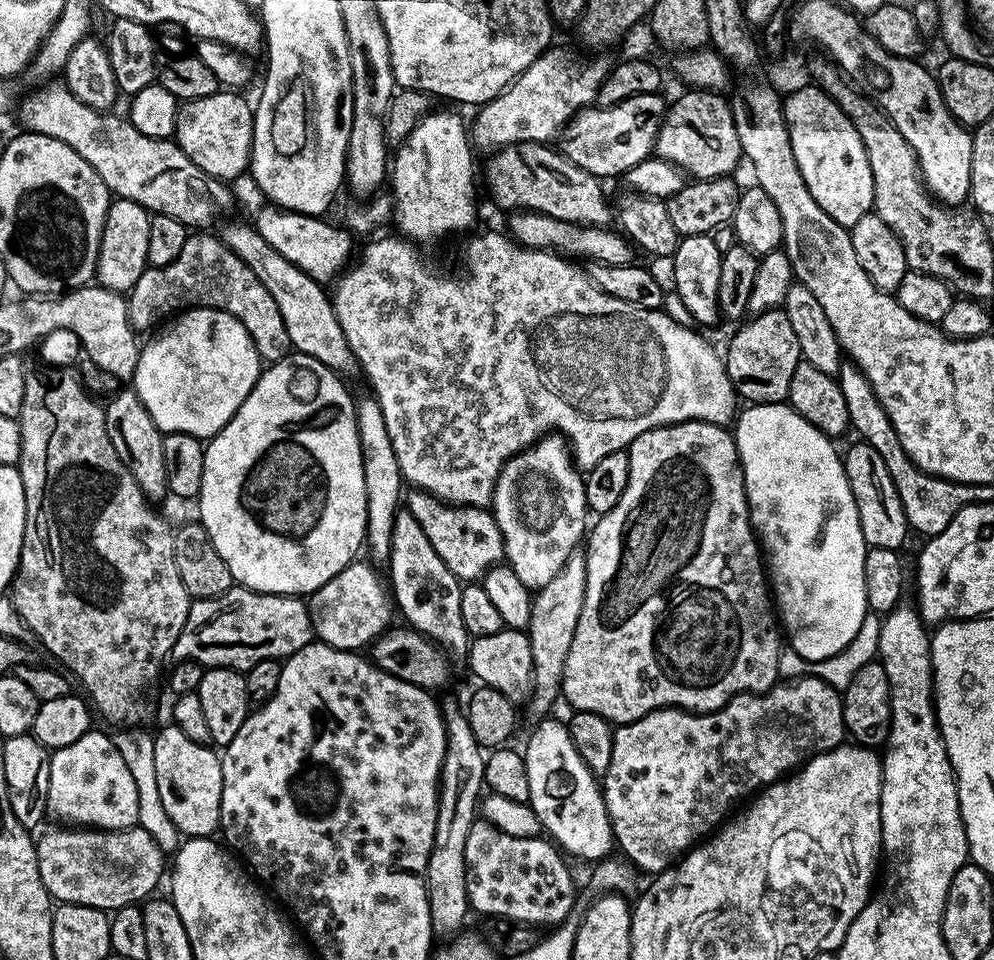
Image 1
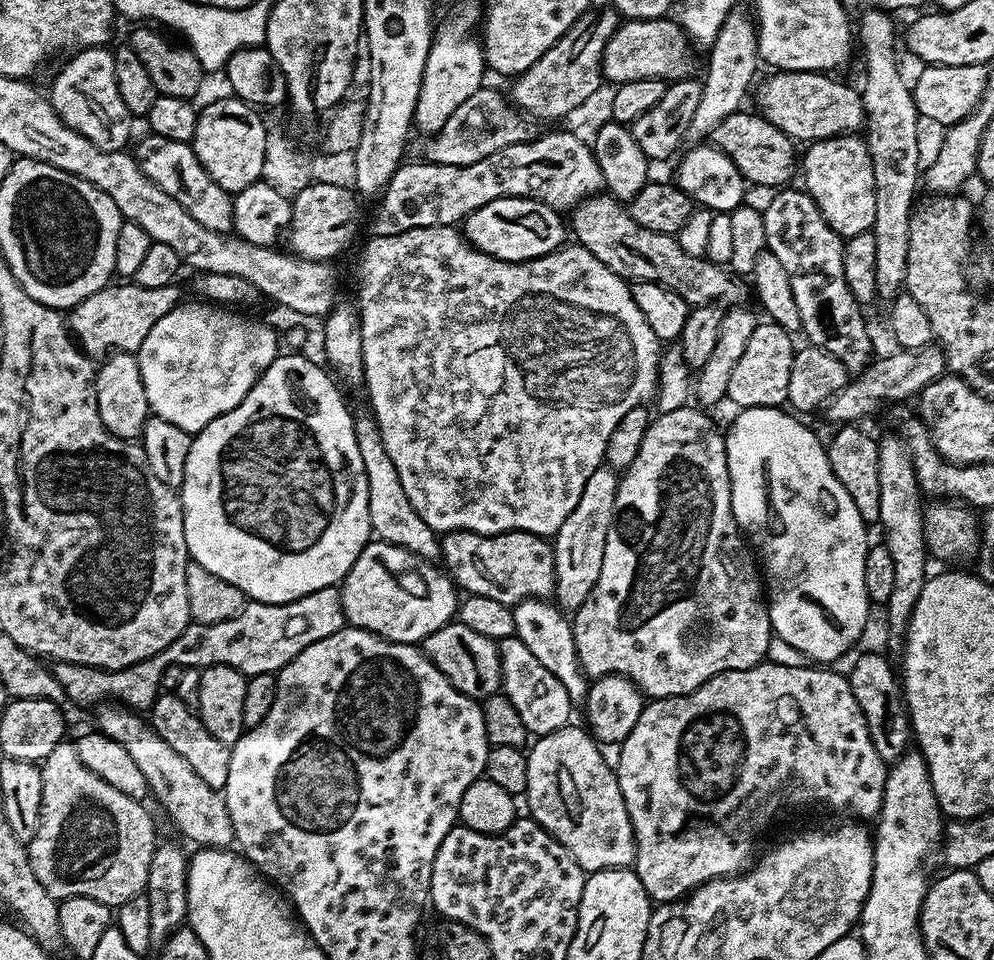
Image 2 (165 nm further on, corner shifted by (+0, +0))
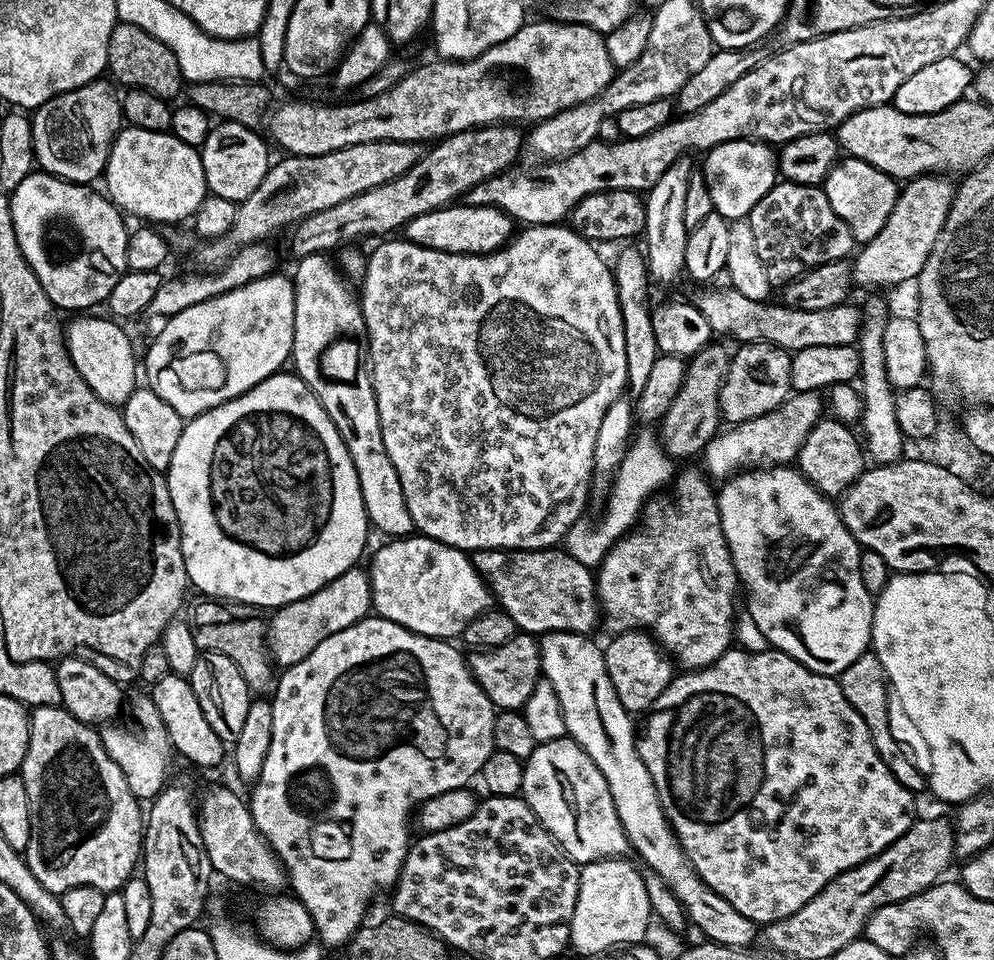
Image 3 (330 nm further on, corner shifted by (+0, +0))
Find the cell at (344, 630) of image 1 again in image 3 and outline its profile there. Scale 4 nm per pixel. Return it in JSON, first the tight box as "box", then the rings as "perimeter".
{"box":[370,534,490,638],"perimeter":[[[413,534],[403,538],[392,538],[376,552],[370,567],[372,586],[372,608],[375,615],[401,624],[420,636],[433,638],[456,638],[463,633],[467,624],[489,607],[490,589],[483,576],[476,571],[476,565],[467,551],[451,548],[432,540],[423,534]]]}

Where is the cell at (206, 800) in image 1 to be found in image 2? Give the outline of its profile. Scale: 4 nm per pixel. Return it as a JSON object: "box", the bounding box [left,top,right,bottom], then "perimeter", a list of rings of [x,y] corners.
{"box":[150,694,231,790],"perimeter":[[[161,694],[152,703],[150,715],[152,715],[152,720],[150,716],[152,731],[163,738],[166,746],[170,746],[170,750],[174,750],[178,758],[188,763],[190,770],[194,770],[194,774],[198,774],[198,778],[202,778],[206,786],[217,790],[222,790],[226,786],[226,774],[230,774],[231,747],[218,742],[218,738],[214,738],[214,734],[210,734],[210,730],[204,728],[199,715],[188,708],[186,702],[182,702],[182,698],[178,698],[175,694]]]}

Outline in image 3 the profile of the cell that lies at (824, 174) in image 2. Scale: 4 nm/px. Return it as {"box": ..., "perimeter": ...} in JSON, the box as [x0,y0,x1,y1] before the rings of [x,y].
{"box":[823,159,898,242],"perimeter":[[[841,159],[830,170],[823,185],[826,198],[830,206],[834,206],[834,214],[846,222],[852,232],[852,239],[856,242],[872,240],[886,226],[886,218],[890,218],[890,210],[894,210],[894,202],[898,195],[897,181],[886,175],[882,170],[870,166],[870,162]]]}

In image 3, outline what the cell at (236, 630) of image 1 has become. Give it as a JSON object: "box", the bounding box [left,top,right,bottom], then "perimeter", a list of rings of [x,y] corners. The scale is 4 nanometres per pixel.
{"box":[266,566,372,666],"perimeter":[[[356,566],[349,568],[338,579],[331,580],[323,588],[319,588],[316,592],[311,592],[310,595],[302,597],[301,600],[296,600],[293,604],[284,605],[283,608],[273,615],[276,617],[273,618],[272,624],[270,620],[270,623],[267,625],[266,640],[270,645],[271,659],[277,665],[280,663],[280,666],[291,666],[300,660],[305,660],[328,636],[333,636],[350,626],[354,626],[359,620],[365,619],[369,615],[372,608],[370,576],[367,571],[359,572],[358,569],[359,567]]]}

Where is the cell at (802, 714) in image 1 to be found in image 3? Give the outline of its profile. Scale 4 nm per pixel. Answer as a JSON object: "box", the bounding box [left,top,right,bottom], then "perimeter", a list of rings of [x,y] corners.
{"box":[636,646,918,926],"perimeter":[[[736,646],[723,652],[713,664],[705,668],[673,675],[668,688],[658,694],[643,720],[644,729],[639,729],[636,749],[640,752],[646,770],[650,772],[662,810],[669,826],[680,839],[682,850],[688,855],[689,862],[702,882],[710,886],[714,894],[726,898],[726,902],[730,902],[738,914],[750,918],[757,926],[785,920],[790,914],[802,910],[802,906],[806,906],[806,902],[817,896],[831,880],[838,878],[838,874],[886,850],[886,846],[902,838],[902,834],[906,834],[906,830],[910,830],[918,818],[917,797],[909,788],[902,786],[902,782],[890,774],[886,762],[882,762],[874,746],[874,738],[870,738],[870,730],[866,730],[866,722],[862,722],[862,714],[858,714],[858,710],[846,702],[846,694],[842,694],[839,679],[812,672],[782,651],[749,652]]]}

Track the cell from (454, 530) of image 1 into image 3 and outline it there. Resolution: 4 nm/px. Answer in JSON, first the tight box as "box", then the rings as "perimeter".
{"box":[475,550,598,634],"perimeter":[[[480,550],[475,553],[476,571],[484,577],[491,595],[500,599],[499,607],[508,613],[524,634],[549,632],[591,633],[598,612],[598,588],[592,585],[589,565],[578,562],[564,550]]]}

